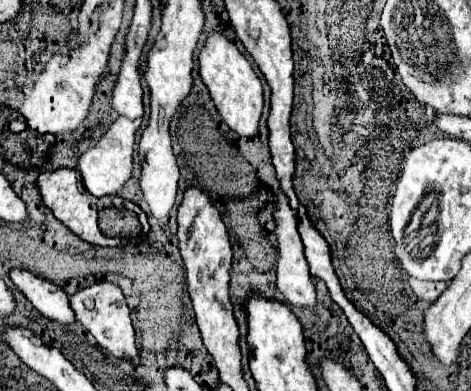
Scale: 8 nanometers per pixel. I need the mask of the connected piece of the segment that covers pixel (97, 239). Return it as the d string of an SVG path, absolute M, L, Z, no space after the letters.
M58 169L54 173L42 173L38 177L38 187L44 199L44 205L48 209L52 209L52 213L56 215L56 219L60 219L70 231L74 231L80 239L92 243L92 245L100 245L100 247L122 247L122 239L110 239L106 237L100 227L98 227L98 213L102 209L108 207L116 207L116 209L128 209L124 203L116 205L112 201L112 197L94 197L88 195L88 191L84 189L84 181L80 177L80 173L76 169Z

